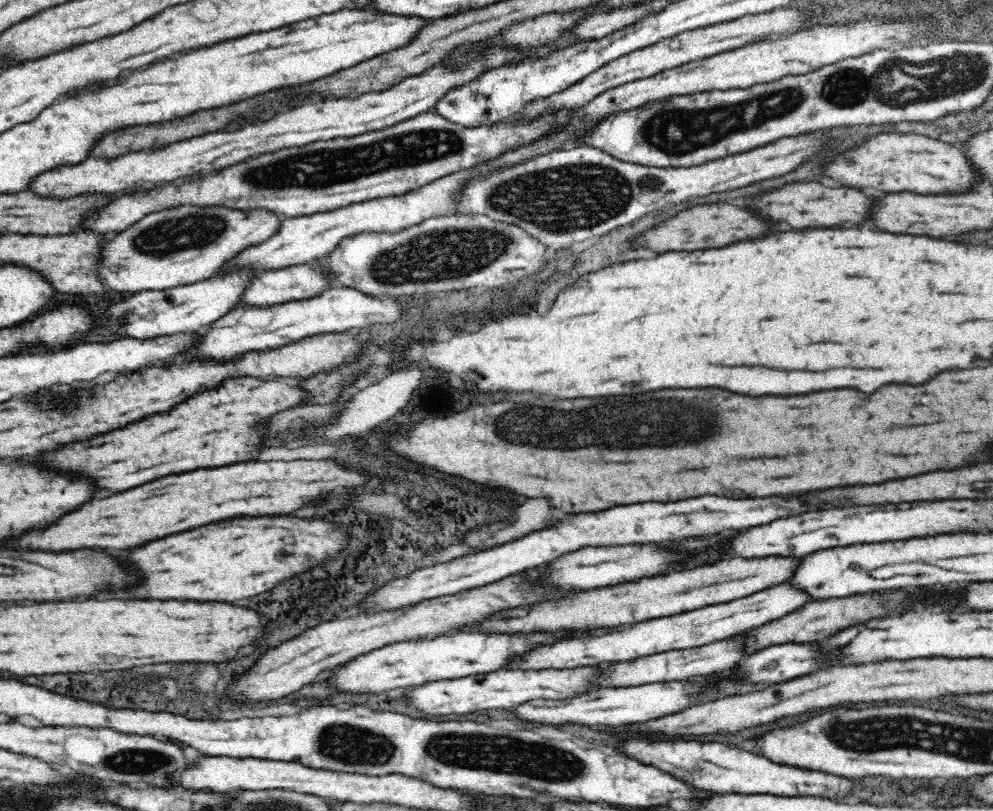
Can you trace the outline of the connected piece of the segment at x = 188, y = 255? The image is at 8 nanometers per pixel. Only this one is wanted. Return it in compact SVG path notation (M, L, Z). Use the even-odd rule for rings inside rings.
M182 204L182 206L170 206L170 208L164 208L164 210L158 210L147 214L141 221L138 221L136 225L130 226L130 229L124 230L121 233L117 233L113 239L110 239L104 246L103 259L99 262L99 275L101 281L109 286L110 289L117 290L118 292L135 292L139 293L147 290L166 290L174 288L175 286L184 286L186 283L195 283L198 281L205 281L220 270L230 259L233 259L237 254L240 254L243 250L250 247L261 245L275 236L282 226L283 216L276 214L271 210L265 208L256 208L254 210L232 210L226 208L226 206L194 206L193 204Z

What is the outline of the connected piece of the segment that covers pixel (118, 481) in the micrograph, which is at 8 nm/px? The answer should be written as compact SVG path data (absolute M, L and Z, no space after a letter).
M232 378L225 380L223 385L216 389L198 393L190 397L188 401L174 407L171 411L158 413L143 418L141 421L130 423L126 428L114 430L110 434L94 437L90 442L76 442L72 446L64 445L62 450L46 452L42 456L44 466L52 466L58 472L70 472L70 474L86 474L96 482L100 490L110 492L122 492L130 490L134 486L142 486L146 482L152 482L162 476L170 474L182 474L198 468L218 468L234 462L252 460L260 454L260 450L266 446L266 424L268 418L276 412L282 412L286 408L296 408L306 400L306 392L302 388L288 386L284 382L262 382L256 378Z

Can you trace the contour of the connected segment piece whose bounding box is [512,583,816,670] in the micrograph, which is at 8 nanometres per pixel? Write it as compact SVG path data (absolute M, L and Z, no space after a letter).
M791 583L779 584L744 598L717 605L706 605L701 609L691 610L667 617L648 619L627 627L610 629L598 637L578 637L570 642L560 642L556 646L542 646L536 652L528 654L520 663L514 663L512 669L543 670L543 669L574 669L578 666L624 662L638 660L646 656L654 656L670 650L706 646L715 641L722 641L743 634L750 629L757 629L770 621L778 620L804 605L816 601L811 594Z

